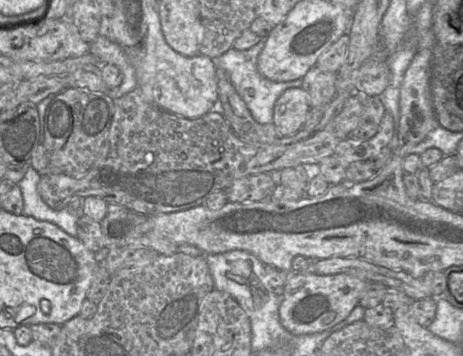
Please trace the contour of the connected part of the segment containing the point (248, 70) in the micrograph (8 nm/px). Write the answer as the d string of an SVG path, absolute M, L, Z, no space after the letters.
M261 39L250 49L243 51L230 48L226 53L215 60L216 68L224 69L227 72L229 81L245 103L254 120L259 124L272 123L274 104L286 89L300 88L302 86L302 79L288 82L273 82L259 73L257 60L265 45L265 40L266 39Z

